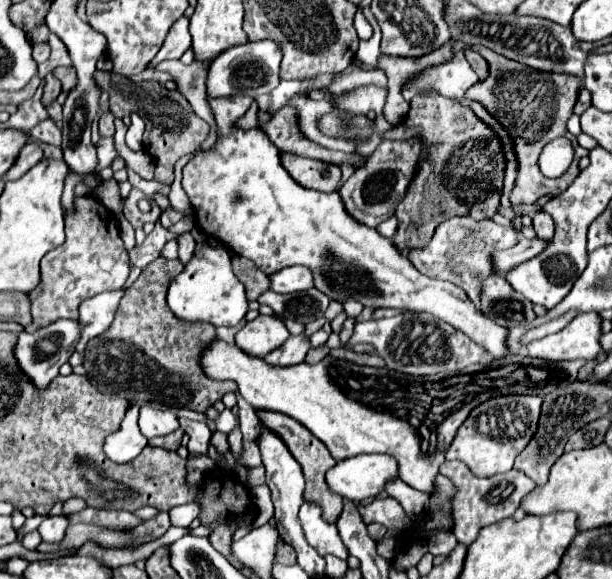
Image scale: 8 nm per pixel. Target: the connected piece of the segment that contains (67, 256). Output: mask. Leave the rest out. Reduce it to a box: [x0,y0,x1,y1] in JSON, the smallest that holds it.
[25,196,129,332]

